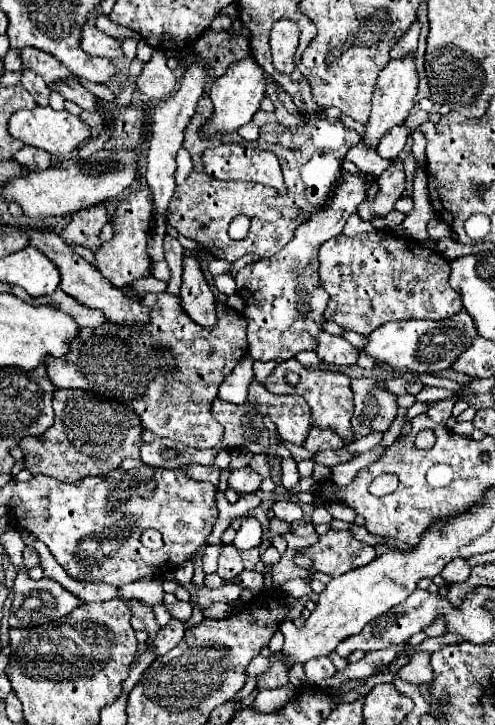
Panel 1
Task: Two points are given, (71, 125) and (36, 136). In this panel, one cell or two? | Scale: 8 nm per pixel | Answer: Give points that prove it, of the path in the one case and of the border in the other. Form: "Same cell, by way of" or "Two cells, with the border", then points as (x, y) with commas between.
Same cell, by way of (52, 128)

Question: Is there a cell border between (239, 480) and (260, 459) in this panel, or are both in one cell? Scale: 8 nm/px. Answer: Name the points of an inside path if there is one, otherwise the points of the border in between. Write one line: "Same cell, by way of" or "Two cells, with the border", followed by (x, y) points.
Two cells, with the border (249, 467), (252, 470), (258, 472), (258, 474), (260, 474), (260, 476), (263, 476), (264, 478)

